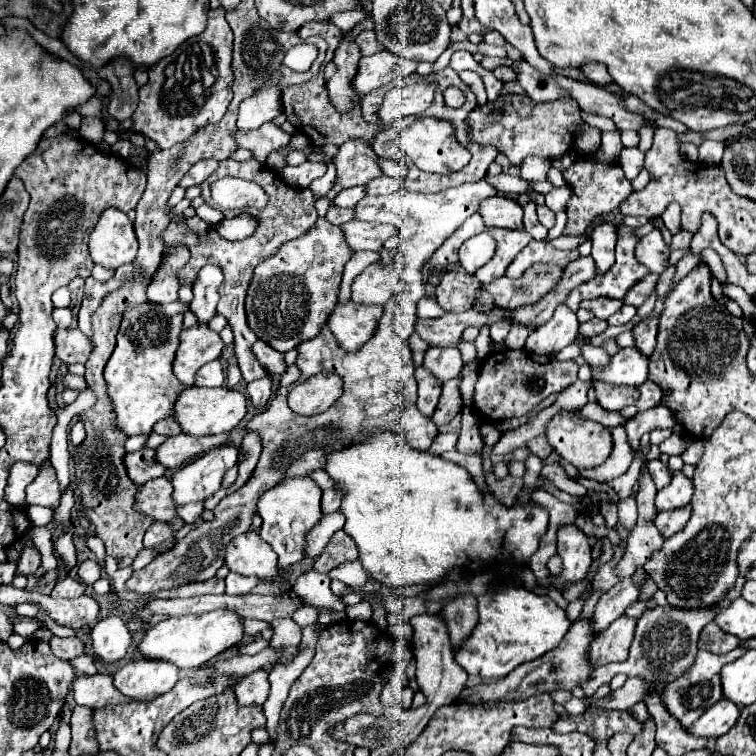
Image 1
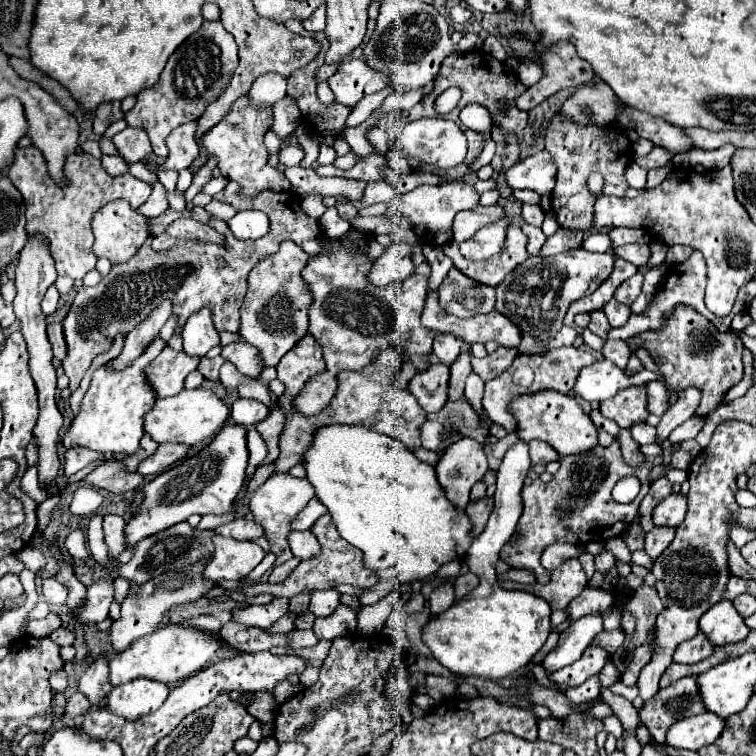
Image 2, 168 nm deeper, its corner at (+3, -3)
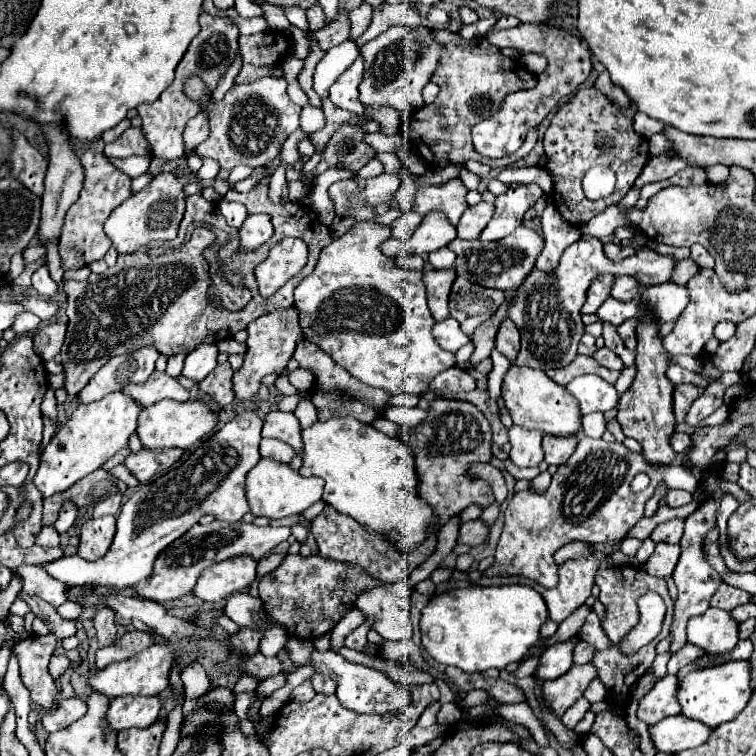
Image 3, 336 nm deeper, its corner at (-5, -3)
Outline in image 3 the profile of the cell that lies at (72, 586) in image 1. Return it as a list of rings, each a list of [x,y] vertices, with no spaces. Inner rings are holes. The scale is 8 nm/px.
[[[20,565],[20,569],[16,569],[14,575],[20,577],[24,595],[36,595],[54,607],[66,601],[68,585],[62,585],[36,565]]]

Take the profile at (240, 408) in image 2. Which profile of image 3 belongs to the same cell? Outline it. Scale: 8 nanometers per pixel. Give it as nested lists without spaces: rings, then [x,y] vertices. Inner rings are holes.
[[[270,411],[264,417],[264,429],[262,437],[278,439],[296,449],[296,457],[292,461],[292,469],[300,469],[300,453],[302,453],[302,439],[300,439],[300,423],[294,417],[294,413],[284,413],[284,411]]]

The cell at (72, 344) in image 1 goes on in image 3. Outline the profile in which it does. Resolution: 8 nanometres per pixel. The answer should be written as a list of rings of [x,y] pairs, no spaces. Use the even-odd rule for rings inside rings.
[[[48,323],[46,327],[38,329],[32,335],[34,341],[34,351],[44,359],[50,361],[60,353],[60,347],[64,343],[64,335],[66,335],[66,325],[64,323]]]

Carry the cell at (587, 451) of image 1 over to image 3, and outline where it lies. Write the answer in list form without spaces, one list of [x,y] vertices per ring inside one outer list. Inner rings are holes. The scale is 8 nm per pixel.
[[[512,363],[502,379],[502,399],[516,425],[526,429],[540,429],[546,435],[576,435],[582,431],[582,415],[578,411],[578,403],[544,371]]]

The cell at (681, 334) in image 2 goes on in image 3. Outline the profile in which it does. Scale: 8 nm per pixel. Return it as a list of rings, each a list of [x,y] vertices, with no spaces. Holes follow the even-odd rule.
[[[628,319],[624,321],[624,325],[618,327],[618,333],[622,335],[622,341],[628,349],[636,347],[636,319]]]

